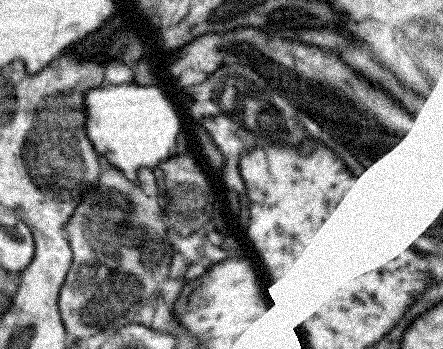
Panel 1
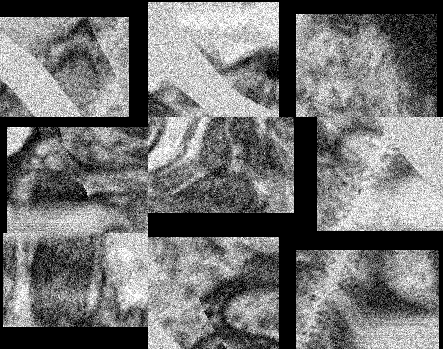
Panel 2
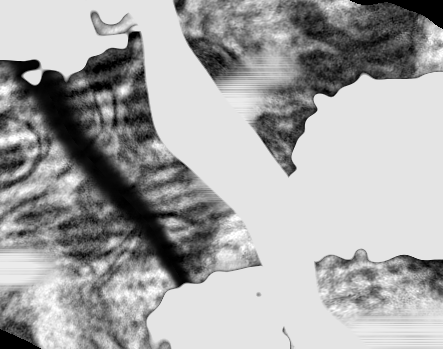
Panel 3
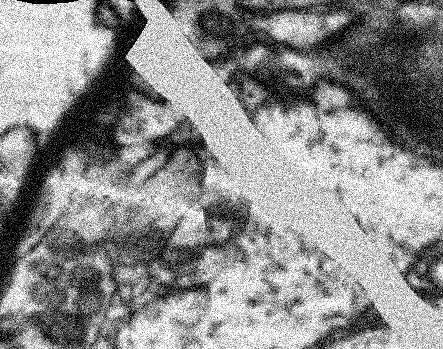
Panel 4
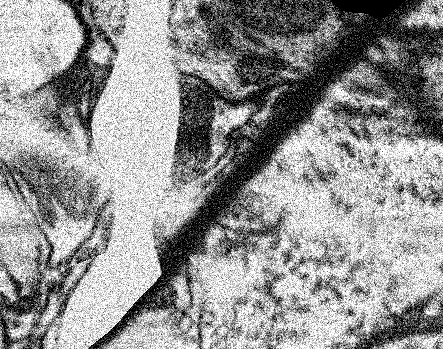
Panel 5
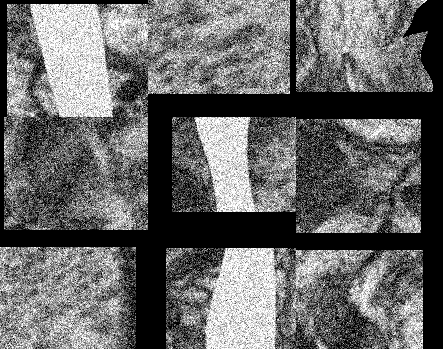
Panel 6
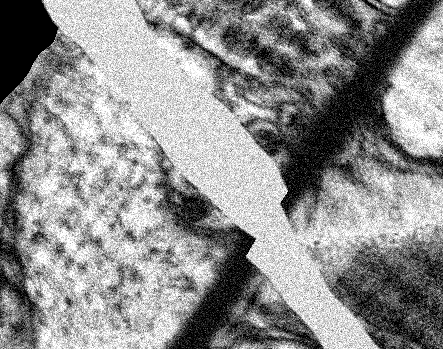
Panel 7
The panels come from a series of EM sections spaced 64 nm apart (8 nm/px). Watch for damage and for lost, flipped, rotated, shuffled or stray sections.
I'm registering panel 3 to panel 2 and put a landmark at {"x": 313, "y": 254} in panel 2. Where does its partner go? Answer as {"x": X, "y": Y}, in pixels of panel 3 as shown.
{"x": 339, "y": 45}

